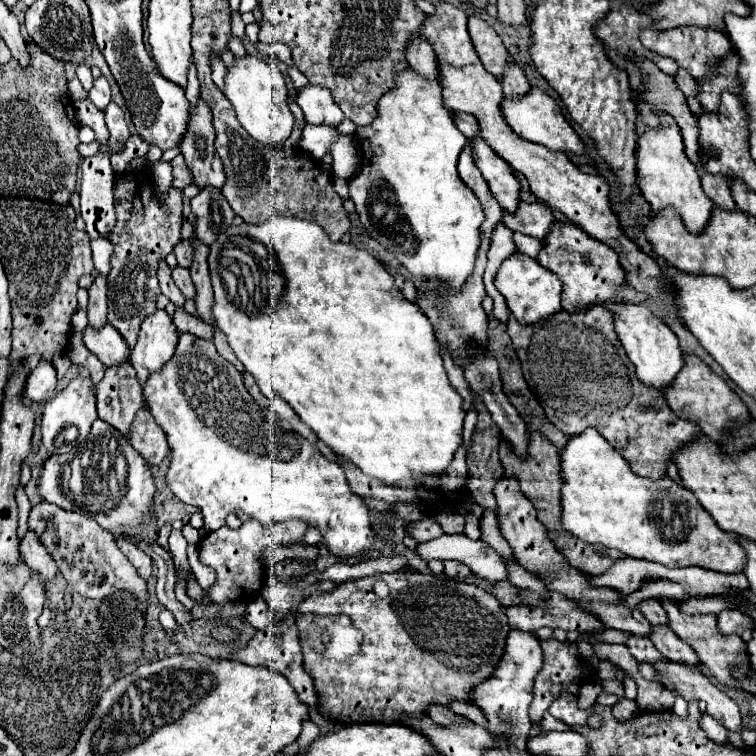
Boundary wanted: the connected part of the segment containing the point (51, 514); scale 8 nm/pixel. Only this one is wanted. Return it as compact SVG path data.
M40 502L32 506L28 516L28 530L36 532L38 540L44 544L44 548L52 554L60 574L68 582L72 590L86 598L104 598L120 588L132 590L138 600L142 602L140 608L146 610L146 580L142 580L132 564L126 560L126 556L118 550L116 538L106 532L96 520L82 512L68 512L62 508L56 508L54 504Z

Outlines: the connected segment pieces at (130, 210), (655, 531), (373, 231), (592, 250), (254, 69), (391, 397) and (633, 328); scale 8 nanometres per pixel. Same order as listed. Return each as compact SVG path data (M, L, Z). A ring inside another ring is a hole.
M146 172L120 176L120 180L114 182L114 192L116 192L116 216L118 216L118 220L116 220L116 232L112 232L112 236L108 236L108 240L114 244L112 270L108 274L108 322L124 336L124 340L132 348L138 340L138 332L140 332L140 324L142 324L144 316L150 316L152 312L156 312L156 298L160 294L158 280L156 280L158 260L166 258L172 252L174 244L180 240L180 226L184 222L184 218L182 218L182 192L178 192L176 188L170 188L168 198L166 198L168 208L162 208Z
M594 428L570 438L562 452L562 472L562 528L588 544L616 548L626 556L660 562L668 568L700 566L716 572L742 572L744 550L716 526L692 492L670 478L648 480L634 474L630 462ZM664 528L670 528L670 536Z
M414 70L396 76L394 90L384 94L378 102L378 118L370 126L356 128L356 140L360 144L362 168L352 176L348 186L350 198L356 204L356 214L366 232L392 252L412 278L438 280L452 292L460 292L472 276L478 250L482 246L480 226L486 216L478 198L458 176L456 162L468 140L458 132L452 114L442 106L440 84L424 80Z
M556 222L552 226L550 236L546 236L544 244L546 246L538 254L538 262L562 280L564 312L582 312L592 304L614 302L618 290L626 284L626 272L618 262L618 254L600 240L588 238L588 234L576 228L574 224Z
M258 56L234 58L234 66L226 74L224 96L232 102L240 124L252 138L272 148L280 148L280 144L284 144L290 138L294 130L294 116L286 102L288 92L284 76L276 66L266 64Z
M276 218L268 220L260 226L254 224L242 224L228 228L224 234L224 240L220 244L214 244L210 248L208 256L208 266L210 266L210 276L212 276L212 286L214 286L214 320L218 328L228 336L228 344L234 350L236 358L244 364L246 372L250 372L256 382L260 384L262 392L270 398L278 394L282 400L286 400L292 410L300 416L300 420L314 430L318 440L328 444L338 456L348 458L354 462L364 474L382 480L388 486L394 486L400 480L430 480L430 478L440 478L446 474L446 468L452 464L454 454L462 446L462 432L464 432L464 400L462 396L454 390L454 386L448 380L448 374L442 366L442 358L438 352L438 344L434 338L434 328L428 322L428 318L420 312L420 308L404 298L404 294L394 288L392 276L384 270L384 266L370 256L366 250L358 250L352 244L344 242L330 242L330 238L324 234L324 230L318 224L312 224L308 220L298 220L298 218ZM246 262L254 274L256 280L256 306L252 306L252 312L246 314L238 306L234 306L228 300L228 290L222 280L222 270L230 270L234 264Z
M630 302L628 304L612 304L610 310L616 316L618 338L624 346L630 362L636 366L636 376L640 378L640 382L644 386L664 392L676 380L676 374L684 366L684 352L680 350L676 334L642 304L630 304Z

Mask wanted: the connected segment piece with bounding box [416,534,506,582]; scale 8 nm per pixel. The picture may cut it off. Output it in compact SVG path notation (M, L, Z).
M442 534L440 538L416 544L416 554L422 556L426 562L432 560L432 558L458 560L458 562L466 564L472 570L472 574L476 574L476 576L480 576L484 580L490 580L490 582L506 580L506 568L504 568L502 558L488 544L484 544L482 540L470 540L466 534Z

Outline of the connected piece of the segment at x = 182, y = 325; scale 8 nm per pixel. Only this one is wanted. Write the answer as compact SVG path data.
M176 308L176 312L174 312L174 324L176 324L176 328L180 332L190 332L190 334L194 334L198 338L212 340L212 326L200 322L198 318L194 318L192 314L188 314L182 308Z

